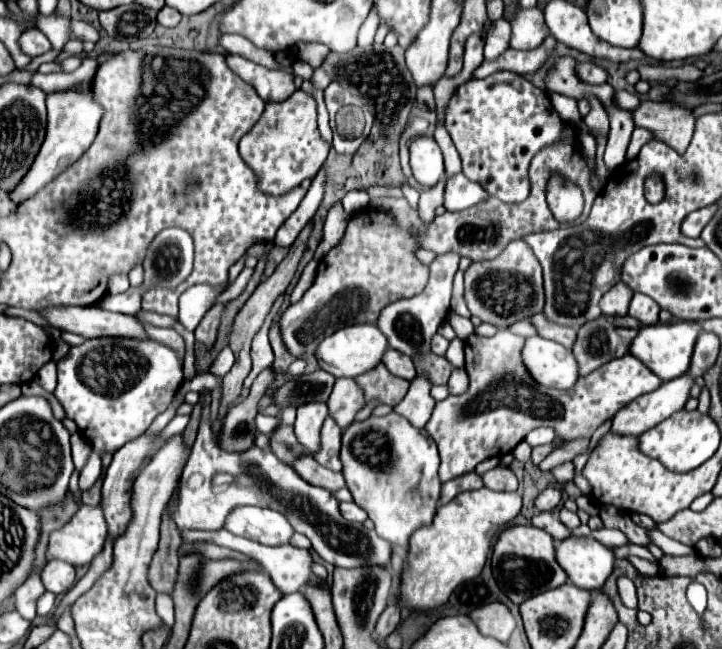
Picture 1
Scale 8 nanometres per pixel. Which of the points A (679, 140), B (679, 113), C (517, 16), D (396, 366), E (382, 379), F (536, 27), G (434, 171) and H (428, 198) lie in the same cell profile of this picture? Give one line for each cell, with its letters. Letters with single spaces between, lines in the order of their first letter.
A B
C F
D
E
G
H

